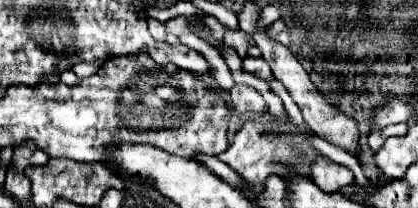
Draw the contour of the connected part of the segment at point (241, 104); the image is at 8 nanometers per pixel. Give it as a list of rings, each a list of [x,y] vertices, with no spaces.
[[[235,84],[231,88],[229,96],[231,96],[231,104],[237,112],[257,112],[257,114],[265,116],[263,98],[253,88],[249,88],[245,84]]]

